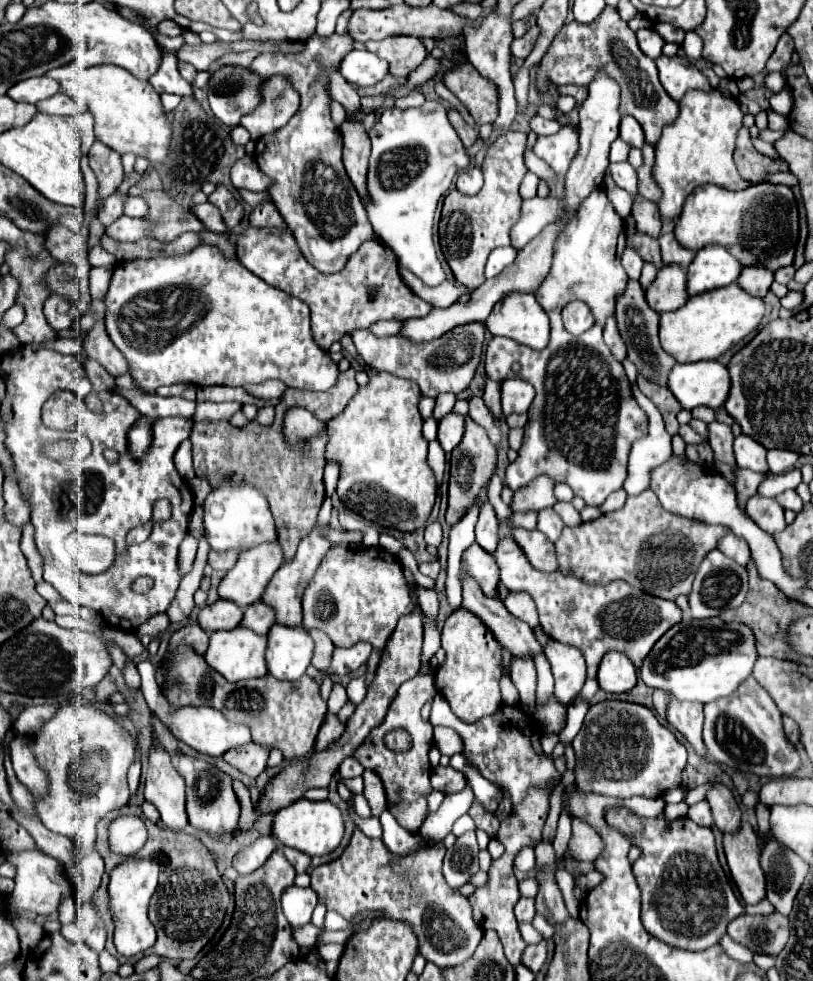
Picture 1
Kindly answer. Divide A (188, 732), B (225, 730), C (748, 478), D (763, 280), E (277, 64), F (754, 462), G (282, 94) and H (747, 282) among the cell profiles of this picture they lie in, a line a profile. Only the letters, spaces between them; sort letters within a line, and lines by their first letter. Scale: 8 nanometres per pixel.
A B
C
D H
E
F
G

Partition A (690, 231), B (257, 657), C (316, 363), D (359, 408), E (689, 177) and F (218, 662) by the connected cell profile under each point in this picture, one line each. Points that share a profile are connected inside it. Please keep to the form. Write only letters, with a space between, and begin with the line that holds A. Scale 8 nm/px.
A
B F
C
D
E

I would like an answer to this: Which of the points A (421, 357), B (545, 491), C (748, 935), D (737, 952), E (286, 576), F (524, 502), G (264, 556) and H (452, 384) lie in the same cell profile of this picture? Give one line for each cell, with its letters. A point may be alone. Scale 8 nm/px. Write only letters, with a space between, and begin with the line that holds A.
A H
B F
C
D
E
G

